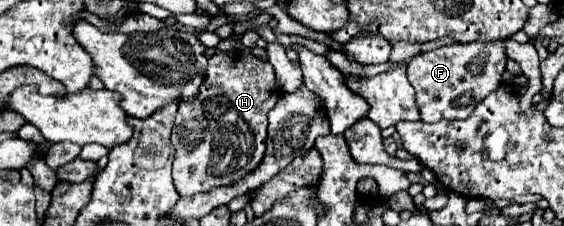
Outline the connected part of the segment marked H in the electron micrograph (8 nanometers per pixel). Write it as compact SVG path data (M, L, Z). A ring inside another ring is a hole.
M217 52L209 58L207 80L199 88L199 94L191 102L179 104L175 116L175 128L171 134L171 144L175 146L173 160L173 182L177 192L183 196L183 188L197 188L201 192L215 190L217 186L229 186L237 178L253 172L261 158L265 156L267 138L267 112L277 104L281 90L277 88L273 66L257 56L245 56L241 52Z

